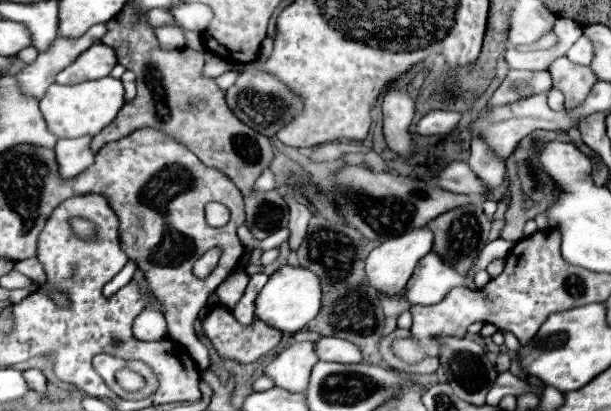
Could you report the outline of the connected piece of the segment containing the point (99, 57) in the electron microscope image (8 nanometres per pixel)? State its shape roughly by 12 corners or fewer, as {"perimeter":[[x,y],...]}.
{"perimeter":[[98,42],[58,76],[58,84],[80,84],[110,74],[114,48]]}

